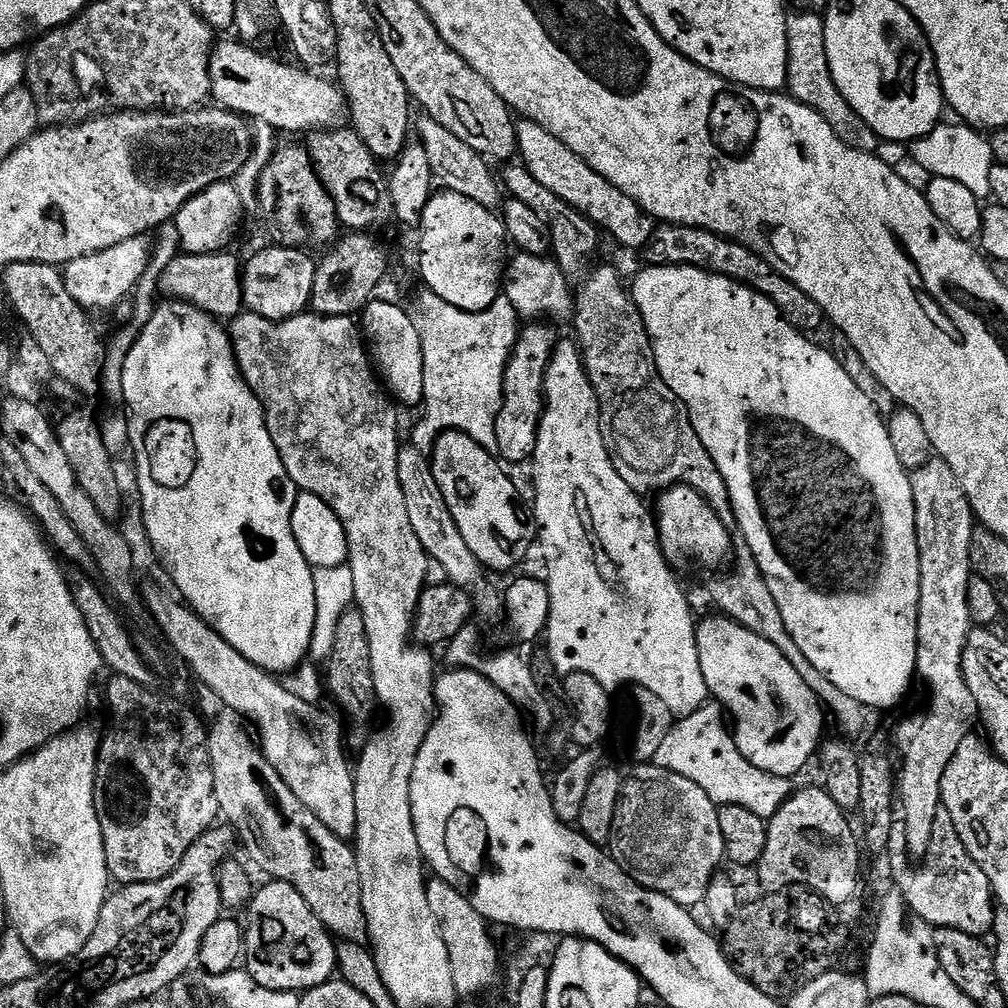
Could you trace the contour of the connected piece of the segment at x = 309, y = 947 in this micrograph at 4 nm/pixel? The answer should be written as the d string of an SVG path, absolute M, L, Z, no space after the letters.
M269 879L255 889L252 902L246 909L248 924L246 922L246 935L244 938L244 952L246 953L246 970L259 982L262 987L279 992L295 992L303 994L309 988L317 988L327 984L333 979L337 971L336 966L336 945L331 932L324 927L324 923L306 906L306 898L290 886L285 880Z

